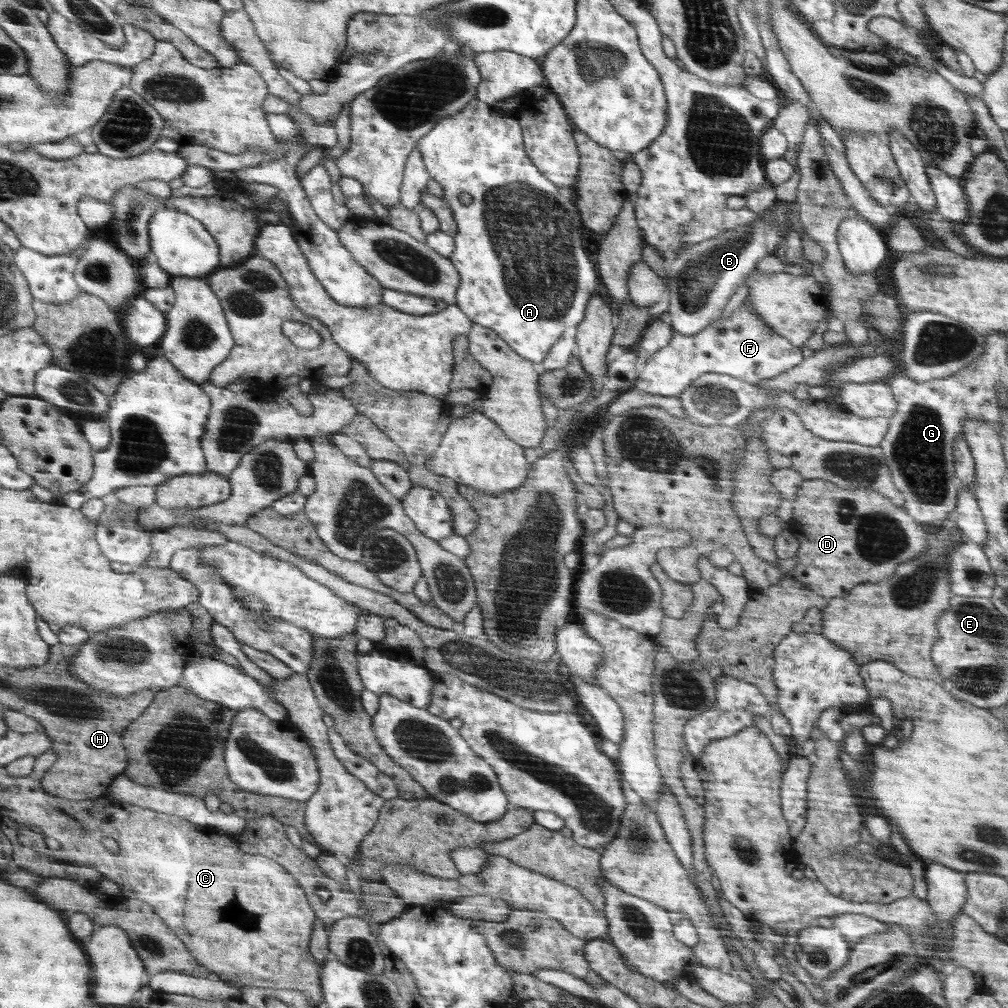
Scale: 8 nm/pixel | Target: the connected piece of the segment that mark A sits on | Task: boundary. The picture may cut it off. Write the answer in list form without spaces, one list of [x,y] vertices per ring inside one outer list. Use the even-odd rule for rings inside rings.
[[[476,98],[472,99],[468,106],[464,107],[459,113],[448,116],[444,115],[432,127],[432,130],[418,142],[424,166],[427,168],[431,178],[439,181],[442,185],[443,199],[451,205],[455,220],[458,222],[458,232],[453,236],[455,247],[449,256],[461,278],[456,293],[455,304],[463,309],[473,323],[492,329],[502,340],[507,341],[520,356],[527,357],[528,360],[531,360],[539,368],[543,360],[547,358],[552,345],[563,336],[564,331],[570,326],[577,326],[577,324],[583,322],[589,300],[592,299],[594,290],[598,286],[597,270],[594,270],[594,263],[590,262],[590,258],[586,256],[586,250],[582,246],[582,235],[586,231],[575,201],[564,198],[560,194],[560,188],[552,184],[539,171],[539,168],[532,164],[531,157],[527,155],[526,145],[523,143],[523,127],[519,120],[514,116],[503,116],[502,111],[492,104],[486,104]],[[462,193],[469,194],[472,197],[470,204],[460,202],[459,196]]]

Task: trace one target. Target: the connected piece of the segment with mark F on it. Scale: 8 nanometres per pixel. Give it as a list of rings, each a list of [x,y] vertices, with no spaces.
[[[746,300],[729,318],[715,320],[699,334],[674,333],[664,348],[646,357],[635,388],[658,396],[679,396],[695,379],[708,373],[730,375],[754,385],[798,366],[803,360],[802,350],[773,332]]]

